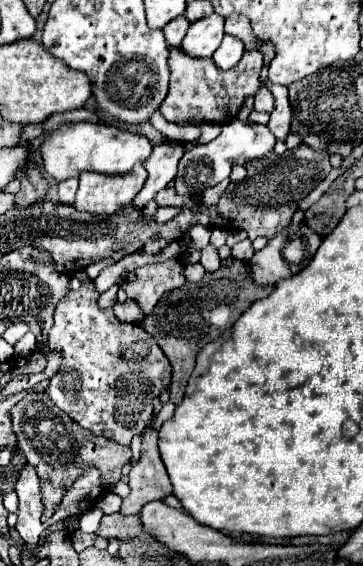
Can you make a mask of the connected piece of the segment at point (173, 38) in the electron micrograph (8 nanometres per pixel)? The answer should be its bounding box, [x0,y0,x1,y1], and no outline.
[162,16,190,46]

